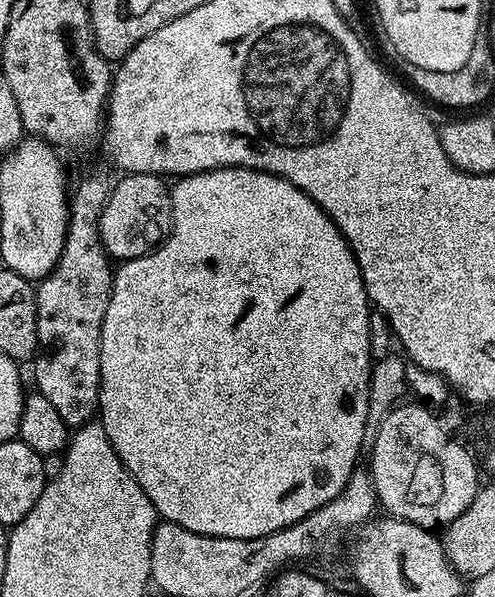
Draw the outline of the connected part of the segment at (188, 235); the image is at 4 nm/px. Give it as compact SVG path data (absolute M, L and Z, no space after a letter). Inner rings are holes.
M227 166L177 177L171 183L170 193L172 195L172 228L168 232L168 237L152 253L144 254L141 258L121 261L115 267L112 275L110 304L106 304L106 316L102 320L98 421L103 426L114 452L118 452L118 456L130 472L130 476L134 476L134 480L138 480L138 484L146 492L146 496L150 496L157 515L163 521L173 522L190 532L198 532L215 538L261 538L267 534L285 530L287 526L293 526L308 514L314 513L330 500L337 498L347 488L350 476L357 469L356 457L360 458L362 454L360 445L362 444L363 430L367 424L368 392L371 388L371 374L374 365L370 348L370 316L373 311L370 309L362 272L358 268L358 260L348 246L348 241L344 239L340 229L332 223L326 211L310 196L306 196L306 192L302 192L294 184L287 182L285 178L280 178L277 174L267 174L264 170L251 170L245 166Z

